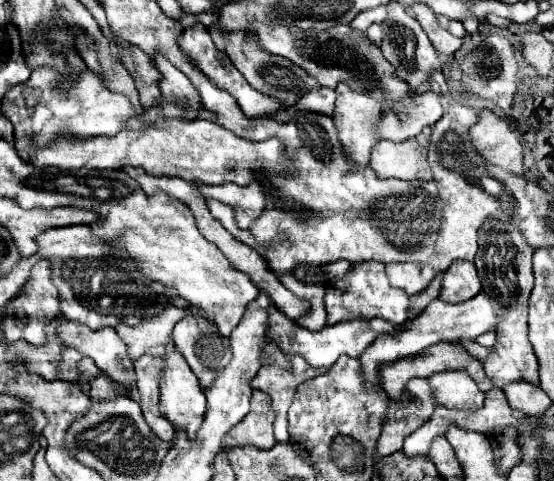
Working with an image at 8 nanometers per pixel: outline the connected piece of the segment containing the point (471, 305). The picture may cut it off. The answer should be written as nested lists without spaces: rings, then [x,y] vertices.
[[[478,293],[476,297],[472,297],[464,303],[456,303],[456,305],[436,299],[416,319],[408,321],[400,335],[396,335],[396,337],[380,335],[380,339],[376,339],[376,343],[372,343],[372,347],[368,347],[368,351],[364,351],[364,355],[360,357],[364,379],[372,381],[372,385],[378,387],[378,365],[382,365],[382,363],[392,363],[400,357],[416,355],[422,349],[436,345],[440,341],[456,341],[456,339],[464,339],[464,337],[476,339],[478,335],[486,333],[486,331],[496,331],[496,329],[498,329],[498,315],[492,307],[492,299],[488,293]]]

